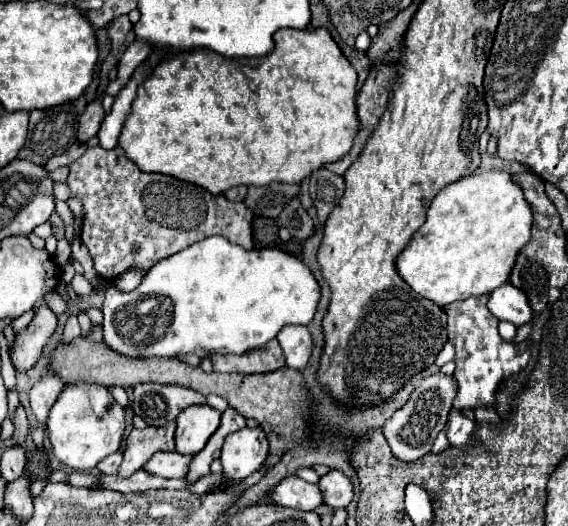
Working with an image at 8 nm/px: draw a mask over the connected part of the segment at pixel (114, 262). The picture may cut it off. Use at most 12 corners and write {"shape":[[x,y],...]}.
{"shape":[[118,146],[66,184],[80,240],[114,280],[210,236],[254,246],[252,212]]}

